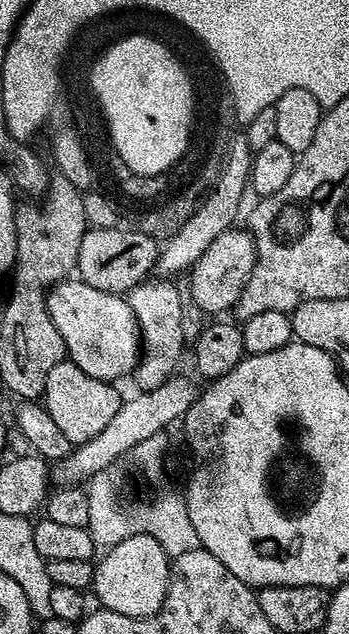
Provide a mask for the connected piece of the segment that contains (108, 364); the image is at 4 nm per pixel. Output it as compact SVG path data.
M66 278L49 289L45 301L51 314L51 322L55 322L55 330L59 330L59 335L65 343L68 359L72 360L75 366L79 366L79 370L91 374L91 378L117 382L120 376L125 376L128 372L130 375L136 369L137 361L141 358L141 331L124 295L95 290L95 286L80 278Z

